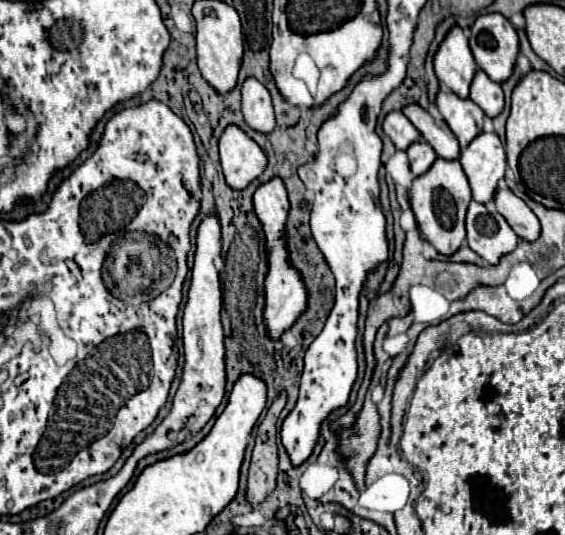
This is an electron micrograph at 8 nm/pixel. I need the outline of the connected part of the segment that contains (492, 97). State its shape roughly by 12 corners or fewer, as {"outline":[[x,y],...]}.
{"outline":[[479,69],[471,99],[487,117],[501,115],[505,101],[499,83]]}

